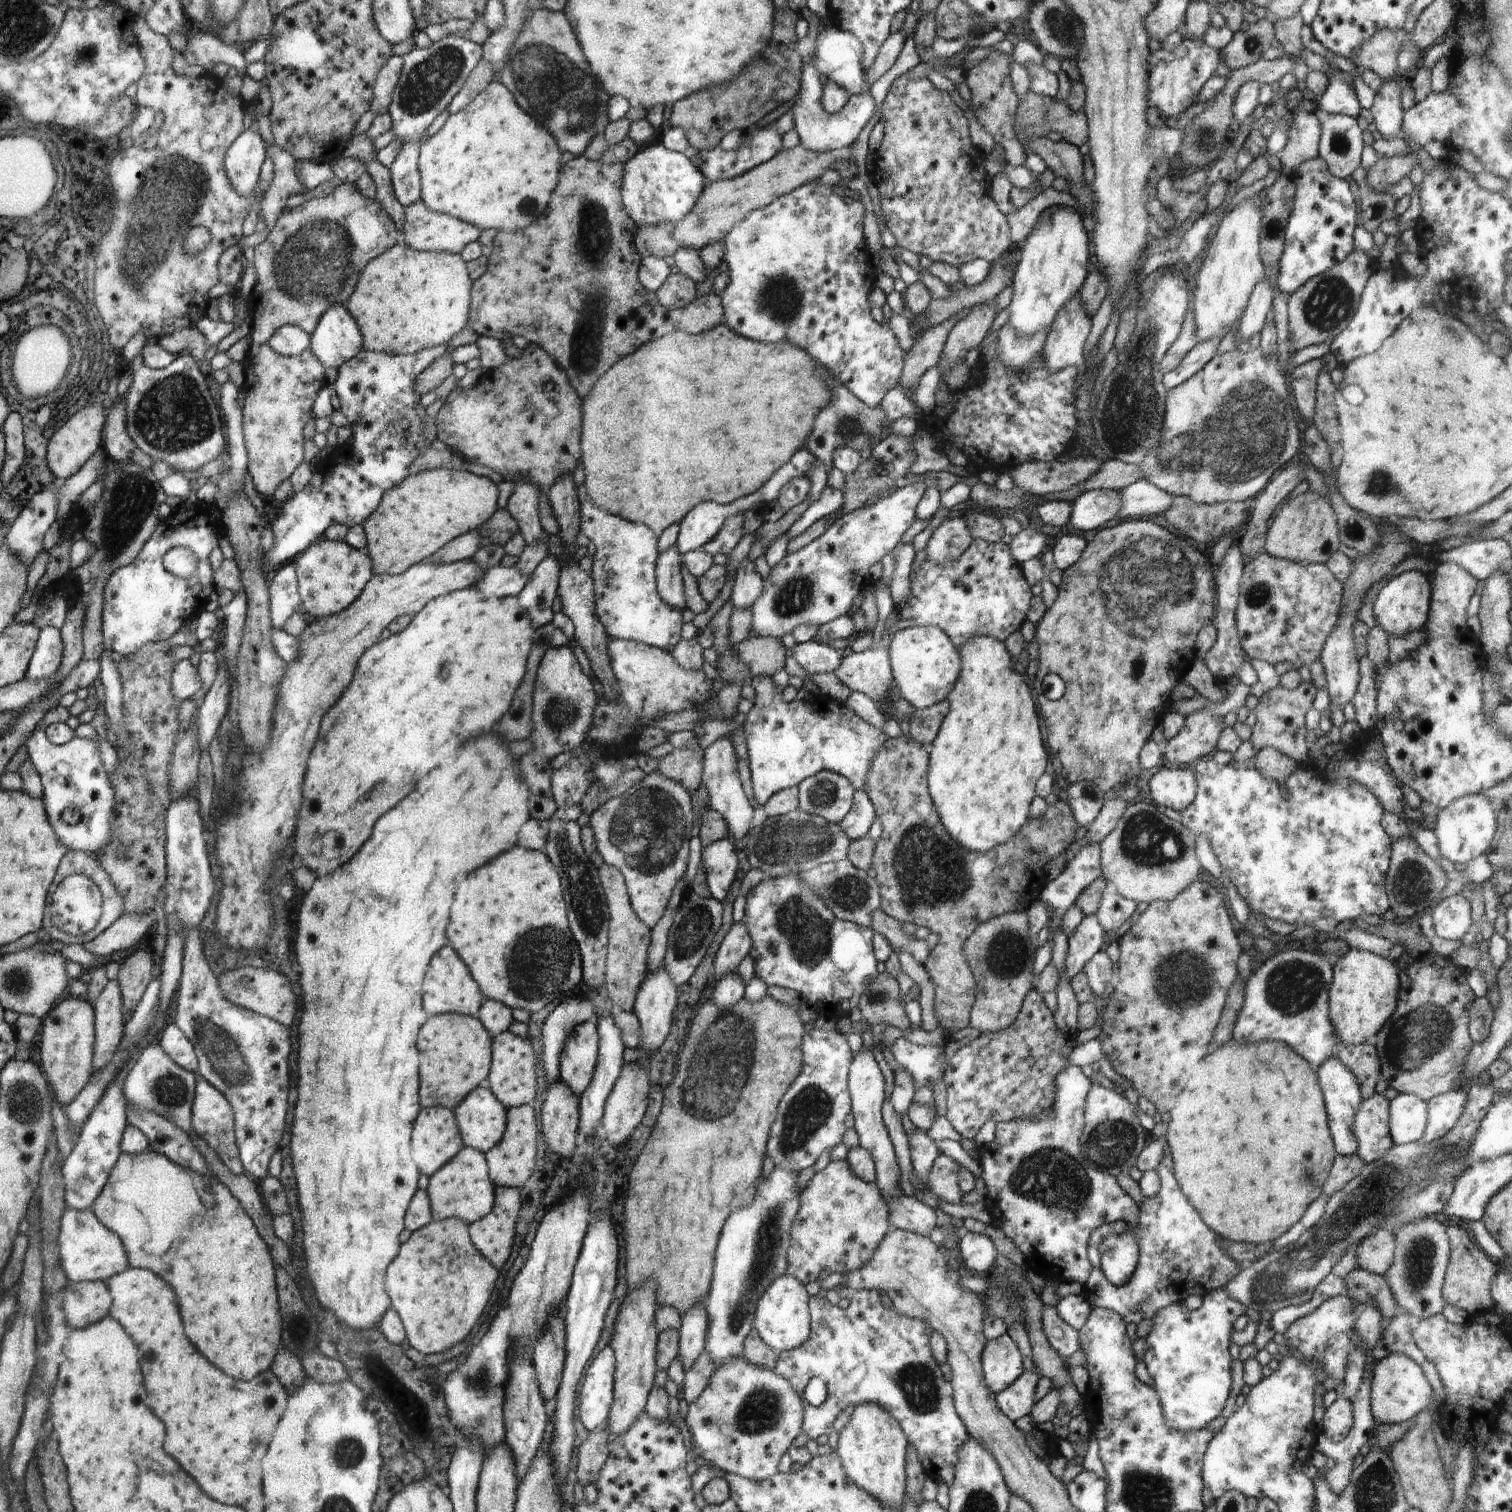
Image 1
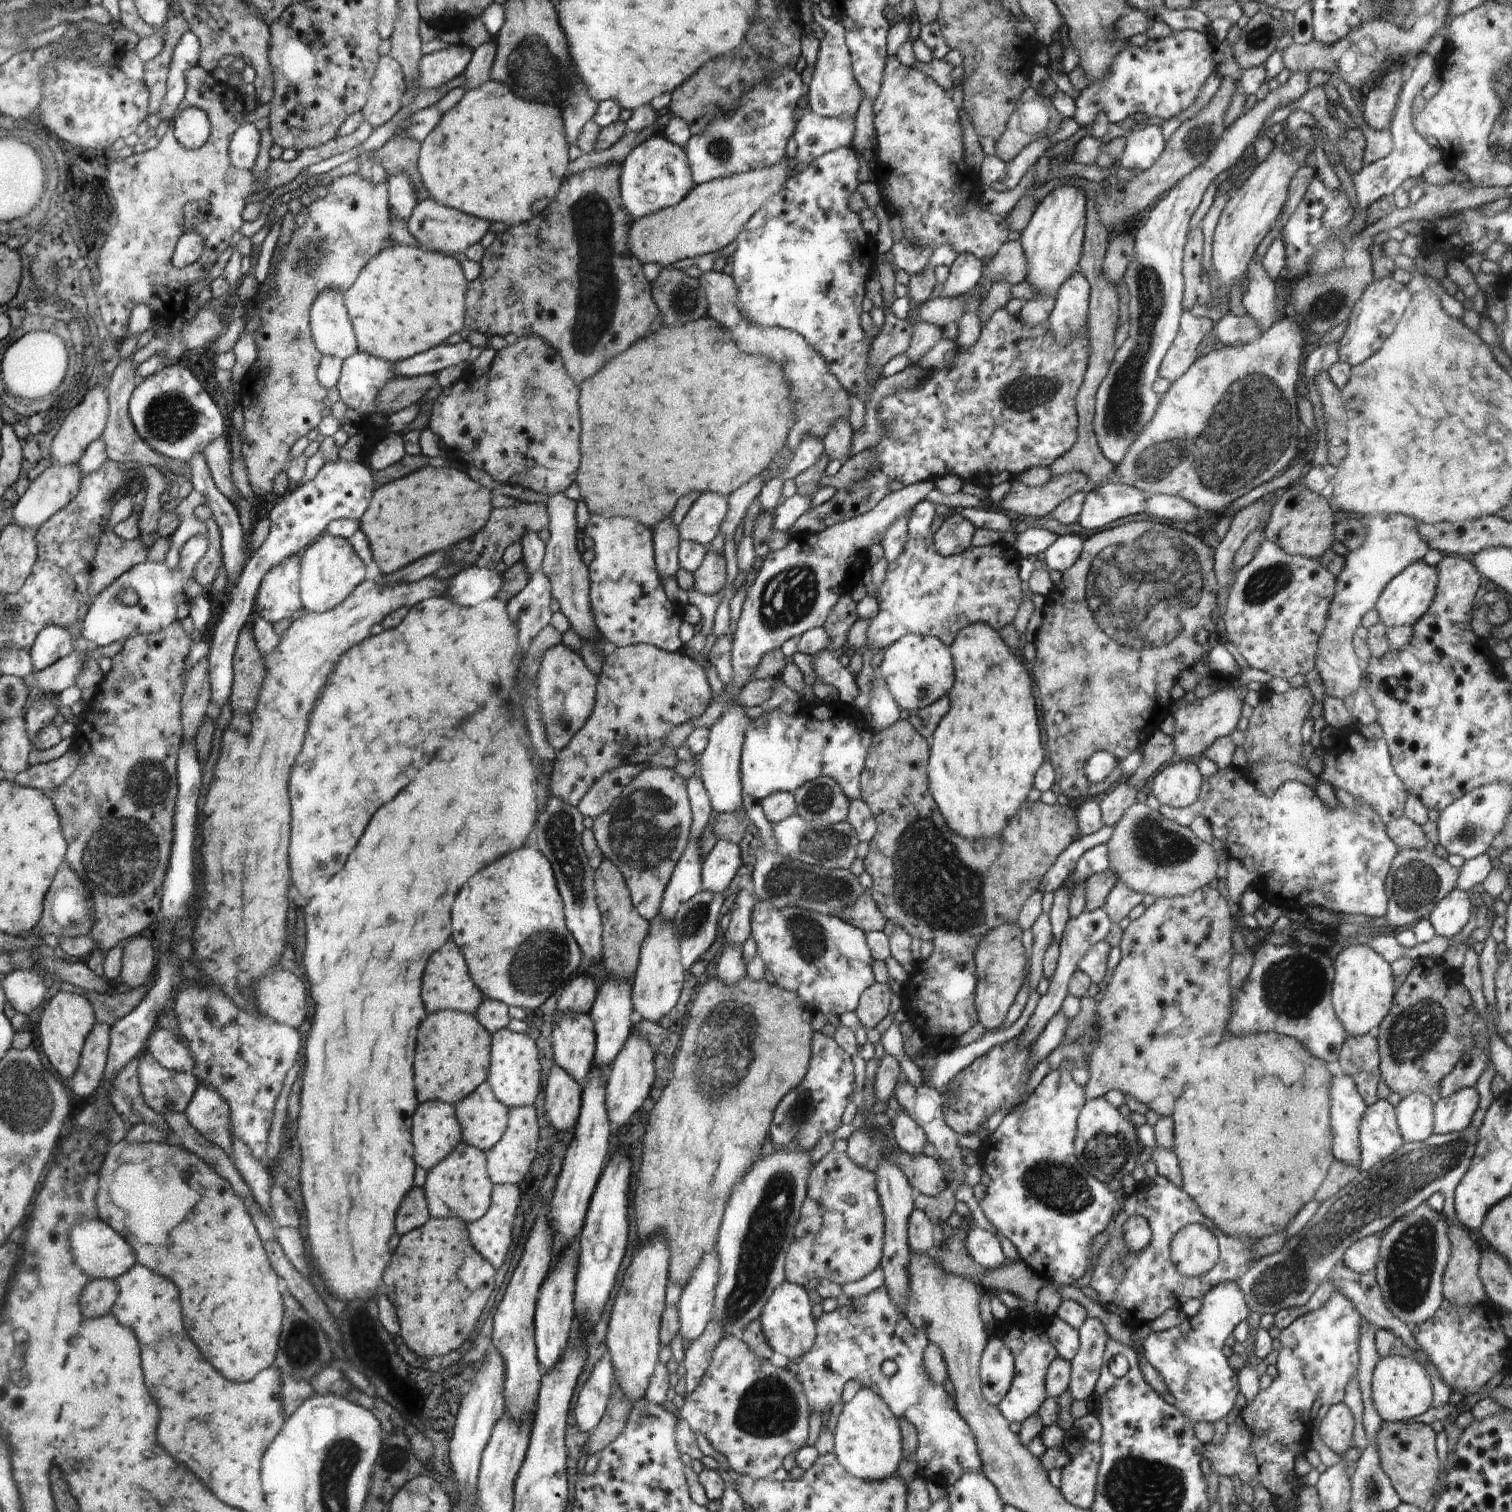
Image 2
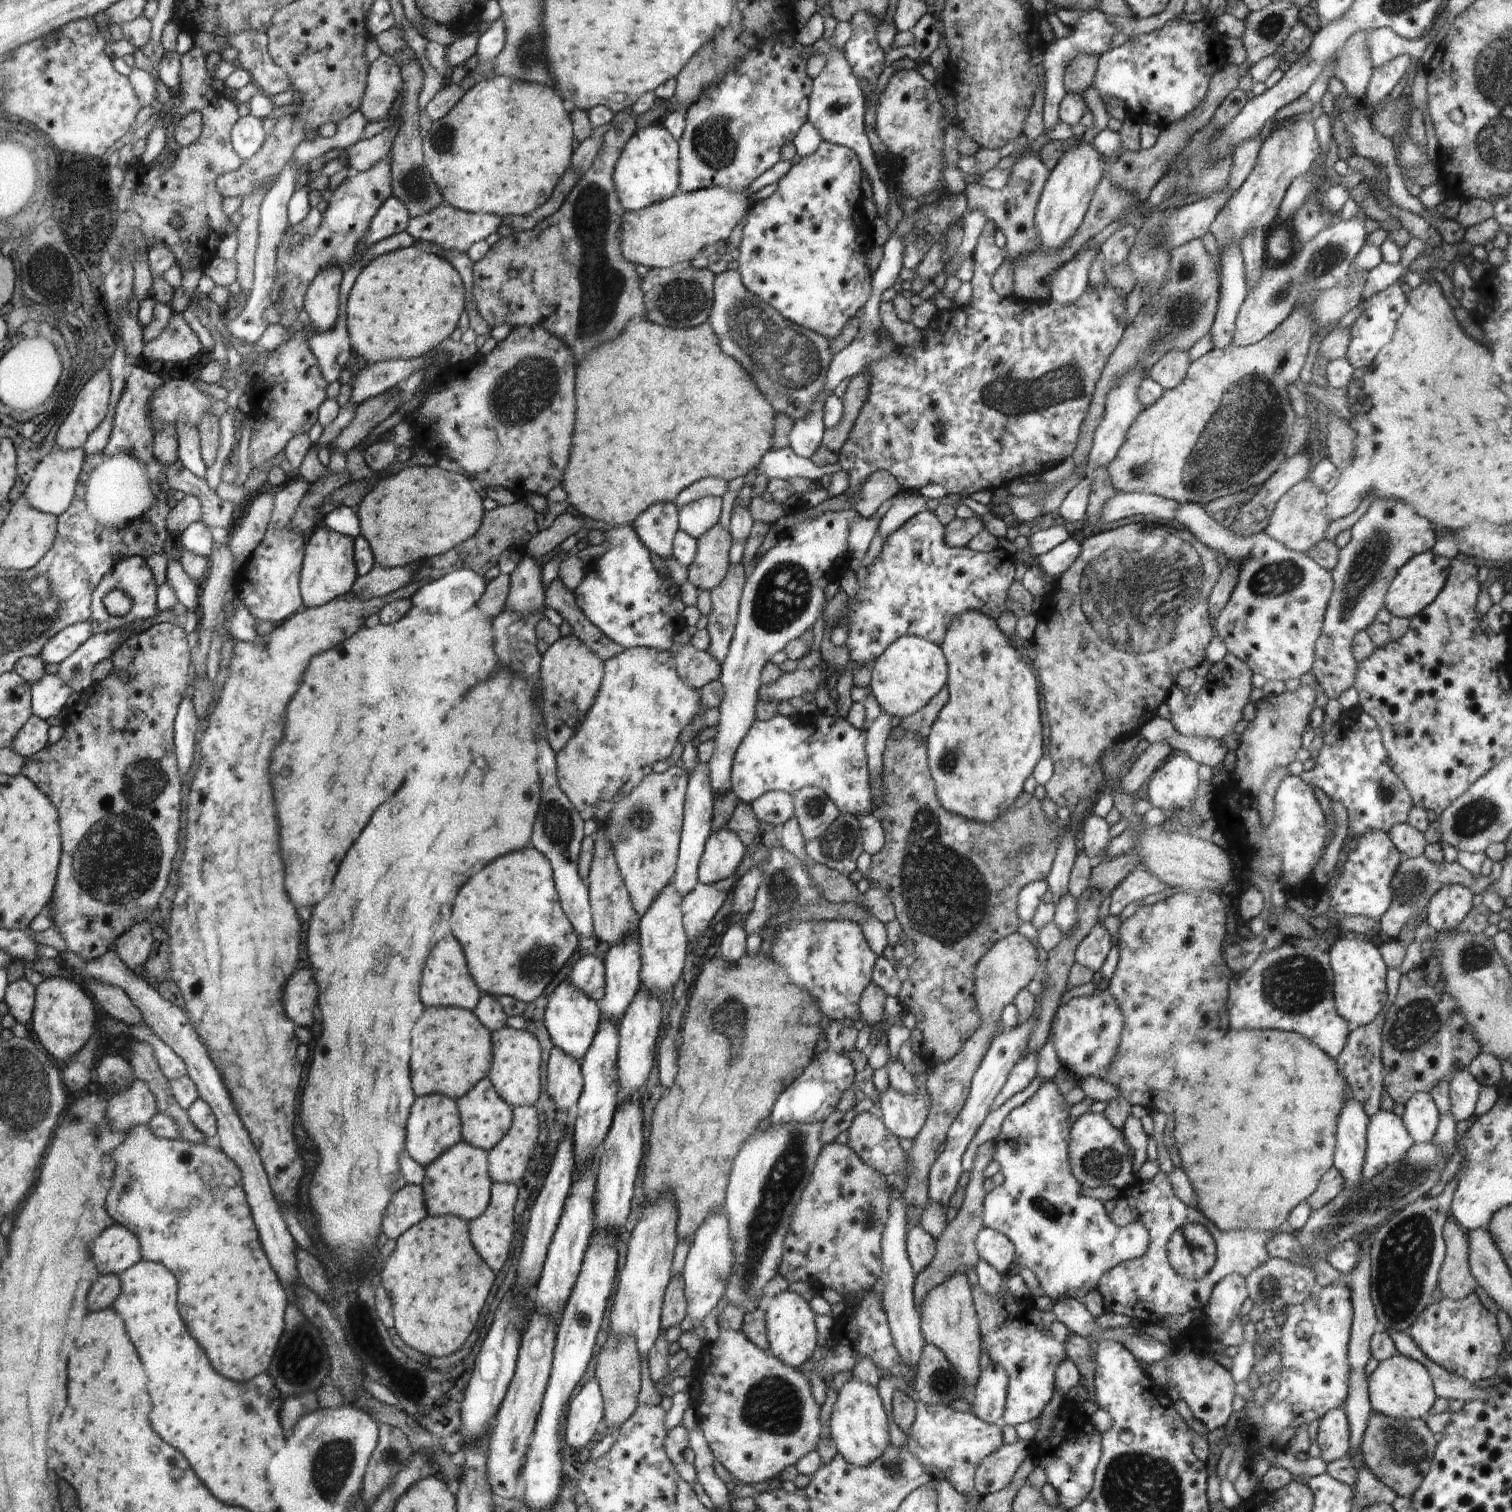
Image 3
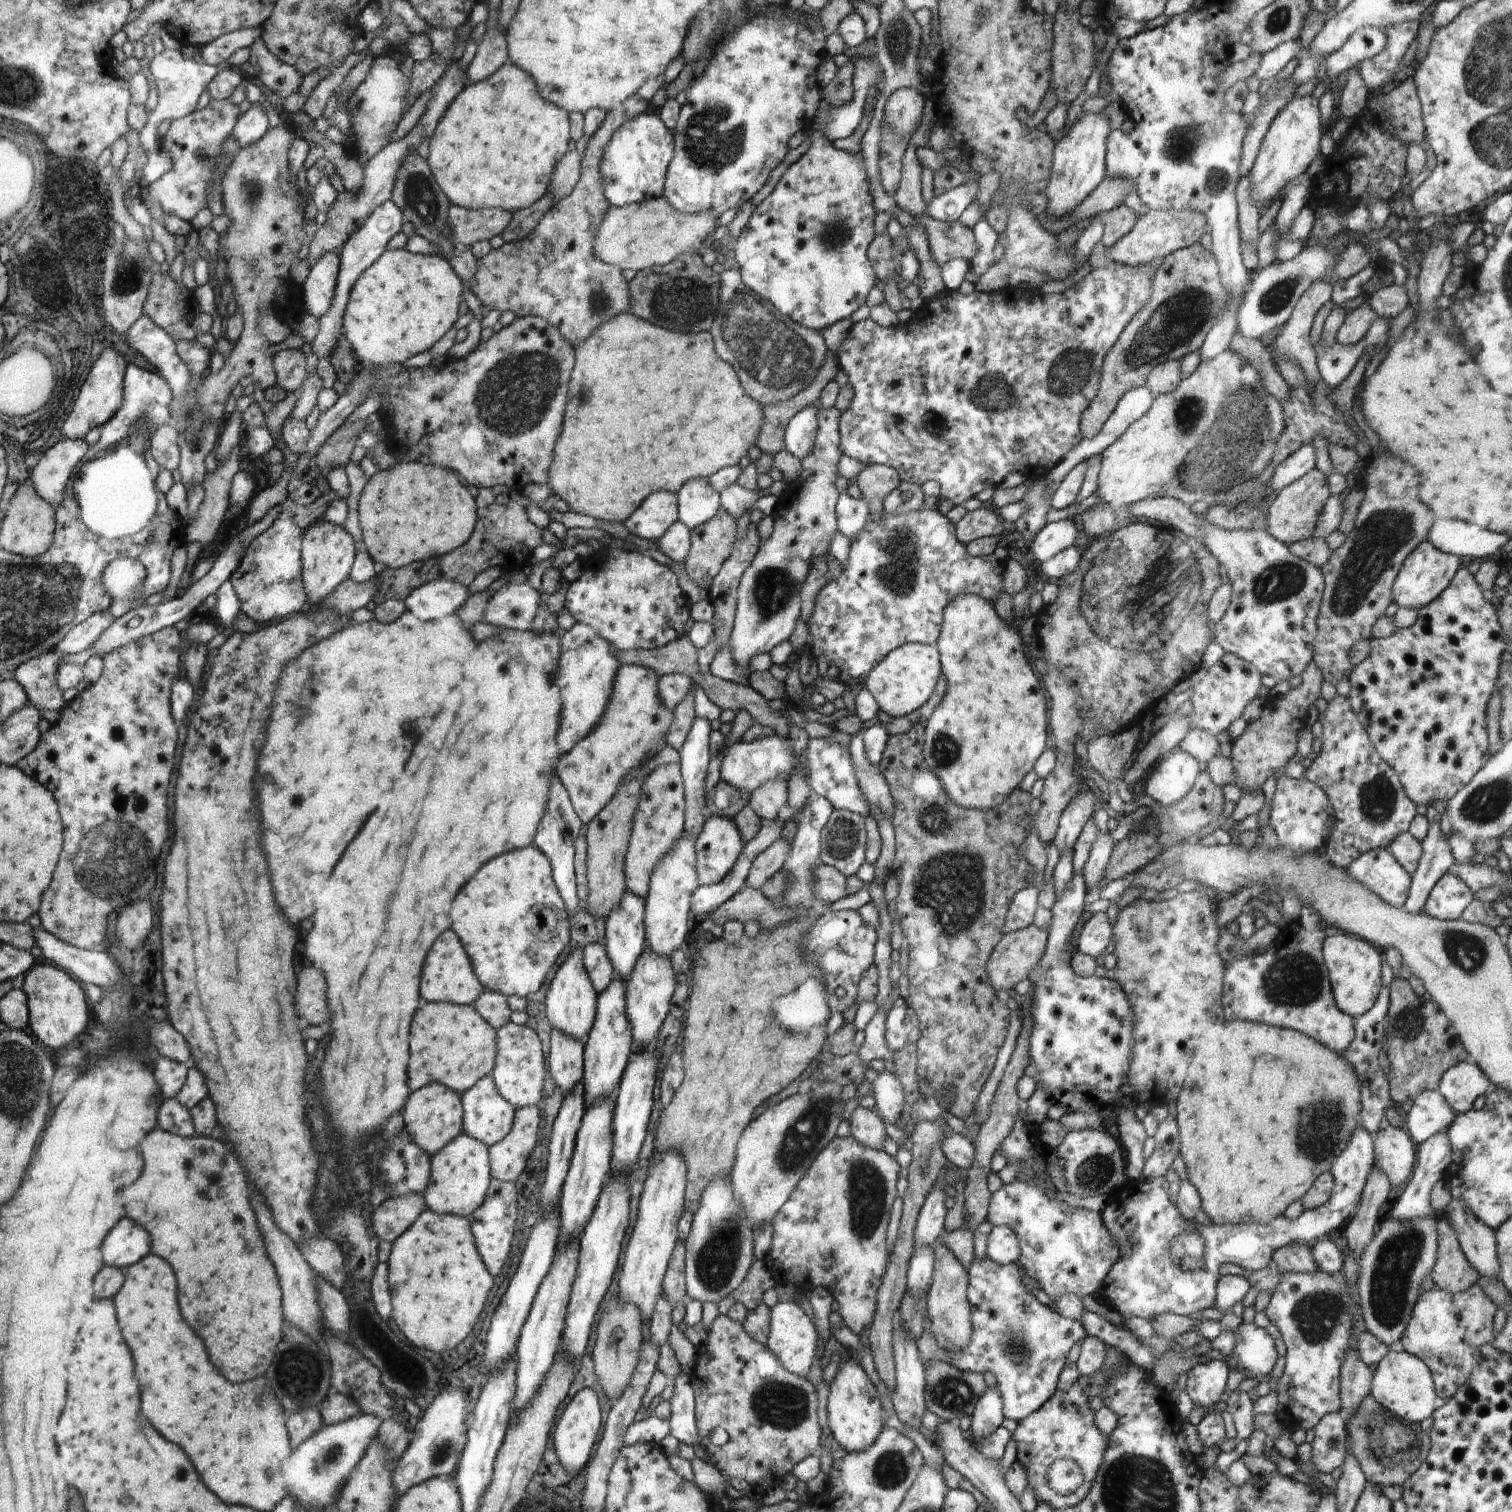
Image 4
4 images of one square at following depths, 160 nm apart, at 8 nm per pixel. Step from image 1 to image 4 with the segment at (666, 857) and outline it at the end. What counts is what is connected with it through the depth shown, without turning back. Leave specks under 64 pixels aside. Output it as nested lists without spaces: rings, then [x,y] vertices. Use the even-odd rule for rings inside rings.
[[[622,664],[604,718],[572,751],[560,755],[555,764],[555,775],[566,788],[582,825],[601,814],[631,772],[659,753],[673,720],[674,712],[664,705],[659,693],[659,676],[655,670],[642,664]],[[669,763],[660,766],[647,776],[640,796],[639,809],[635,813],[631,831],[630,850],[624,858],[624,874],[627,891],[645,900],[651,890],[651,877],[662,856],[676,844],[686,832],[686,790],[683,786],[682,766]]]

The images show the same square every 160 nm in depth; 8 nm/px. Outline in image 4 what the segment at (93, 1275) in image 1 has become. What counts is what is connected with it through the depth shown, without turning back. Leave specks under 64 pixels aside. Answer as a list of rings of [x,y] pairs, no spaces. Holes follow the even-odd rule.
[[[124,1218],[105,1242],[108,1264],[127,1270],[152,1253],[153,1236],[139,1222]]]

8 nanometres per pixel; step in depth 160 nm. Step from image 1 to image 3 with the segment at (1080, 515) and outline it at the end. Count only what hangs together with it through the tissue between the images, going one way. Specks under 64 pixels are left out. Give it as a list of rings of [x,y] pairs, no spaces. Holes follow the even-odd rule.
[[[1116,493],[1103,506],[1102,522],[1116,522],[1128,516],[1151,514],[1157,520],[1173,520],[1177,511],[1175,500],[1152,493]]]

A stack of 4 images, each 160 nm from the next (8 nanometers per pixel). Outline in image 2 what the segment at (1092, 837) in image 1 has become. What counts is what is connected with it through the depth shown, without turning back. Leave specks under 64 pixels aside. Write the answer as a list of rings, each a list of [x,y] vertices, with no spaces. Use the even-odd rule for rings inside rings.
[[[1122,782],[1118,784],[1112,792],[1108,792],[1108,796],[1098,799],[1103,824],[1107,827],[1114,827],[1126,812],[1126,808],[1137,803],[1137,791]]]

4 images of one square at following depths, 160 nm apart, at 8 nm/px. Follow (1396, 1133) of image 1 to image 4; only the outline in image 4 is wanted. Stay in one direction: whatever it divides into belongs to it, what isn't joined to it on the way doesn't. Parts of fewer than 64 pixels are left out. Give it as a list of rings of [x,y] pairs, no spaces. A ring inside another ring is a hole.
[[[1423,1091],[1414,1099],[1407,1114],[1405,1130],[1416,1143],[1422,1145],[1440,1132],[1447,1132],[1457,1114],[1448,1106],[1440,1092]]]

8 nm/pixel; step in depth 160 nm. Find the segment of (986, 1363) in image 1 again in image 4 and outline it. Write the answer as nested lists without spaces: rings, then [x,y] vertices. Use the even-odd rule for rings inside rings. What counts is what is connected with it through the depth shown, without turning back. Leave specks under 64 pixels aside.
[[[997,1386],[986,1388],[978,1398],[976,1408],[972,1412],[972,1427],[969,1431],[974,1440],[982,1440],[993,1435],[1004,1422],[1003,1396]]]

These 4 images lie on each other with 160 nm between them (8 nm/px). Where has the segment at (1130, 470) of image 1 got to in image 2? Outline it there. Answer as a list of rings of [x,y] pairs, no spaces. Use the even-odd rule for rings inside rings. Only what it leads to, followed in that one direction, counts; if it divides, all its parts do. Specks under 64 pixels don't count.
[[[1079,471],[1052,475],[1046,485],[1038,488],[1015,482],[1014,488],[998,504],[1002,509],[1017,512],[1019,515],[1041,519],[1070,496],[1091,489],[1089,485],[1088,476]]]

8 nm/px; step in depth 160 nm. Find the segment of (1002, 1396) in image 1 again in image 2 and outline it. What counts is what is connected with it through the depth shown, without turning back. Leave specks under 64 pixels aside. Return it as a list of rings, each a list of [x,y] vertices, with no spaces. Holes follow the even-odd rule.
[[[1024,1314],[1008,1317],[1006,1322],[1001,1322],[1001,1329],[997,1331],[997,1336],[1002,1338],[1011,1346],[1011,1352],[1015,1354],[1016,1374],[1011,1389],[1007,1397],[1000,1400],[998,1409],[1008,1422],[1024,1423],[1024,1420],[1036,1415],[1040,1406],[1045,1402],[1045,1377],[1050,1364],[1059,1357],[1058,1350],[1051,1344],[1050,1338],[1046,1334],[1046,1325],[1037,1325],[1028,1322]]]

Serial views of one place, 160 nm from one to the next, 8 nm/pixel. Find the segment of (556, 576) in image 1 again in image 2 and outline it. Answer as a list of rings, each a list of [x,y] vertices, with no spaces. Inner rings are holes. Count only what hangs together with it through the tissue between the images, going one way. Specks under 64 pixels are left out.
[[[542,570],[529,579],[525,588],[514,596],[508,604],[508,613],[514,616],[519,628],[519,652],[526,656],[532,638],[551,624],[553,616],[550,610],[552,586]]]

